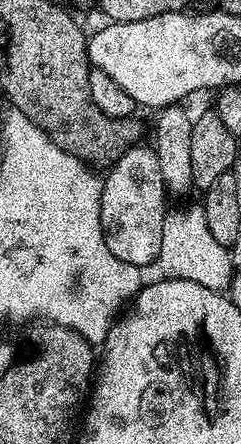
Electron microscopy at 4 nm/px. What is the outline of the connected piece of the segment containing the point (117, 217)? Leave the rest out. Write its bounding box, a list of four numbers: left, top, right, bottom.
[101,144,168,268]

